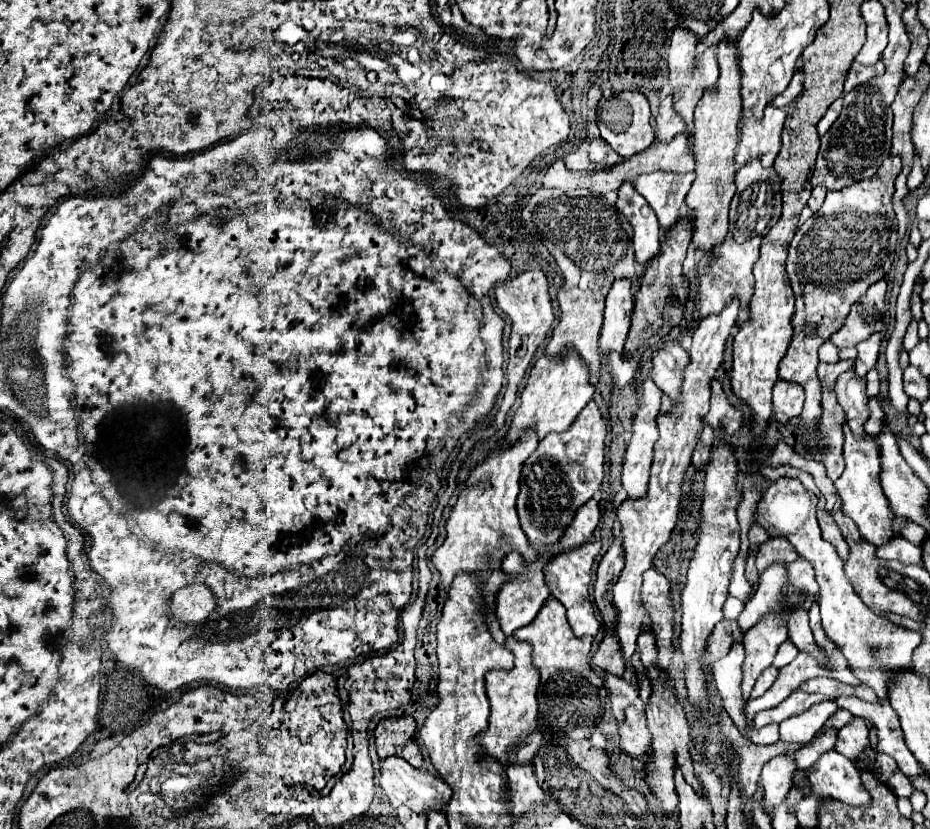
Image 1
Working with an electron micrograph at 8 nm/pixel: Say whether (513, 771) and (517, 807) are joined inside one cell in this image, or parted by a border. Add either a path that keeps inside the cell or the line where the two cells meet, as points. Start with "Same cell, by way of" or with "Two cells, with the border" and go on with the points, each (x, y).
Same cell, by way of (522, 781)

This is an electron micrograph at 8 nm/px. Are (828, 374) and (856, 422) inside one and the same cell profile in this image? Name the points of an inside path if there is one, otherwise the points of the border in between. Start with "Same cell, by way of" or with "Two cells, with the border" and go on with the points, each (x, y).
Two cells, with the border (845, 422), (845, 413), (838, 403), (835, 384), (842, 373), (853, 368)

